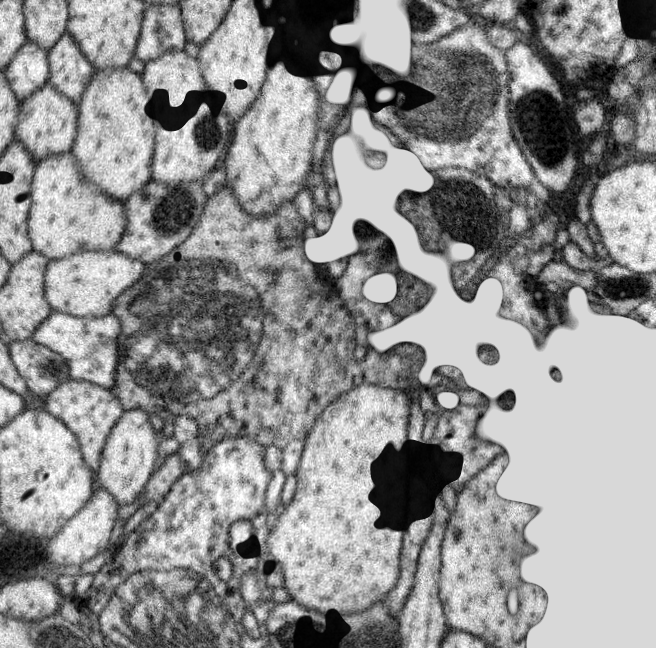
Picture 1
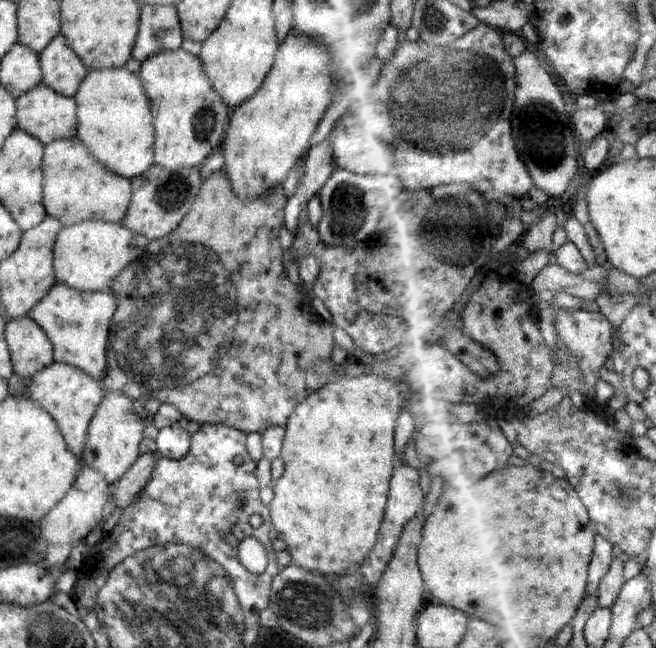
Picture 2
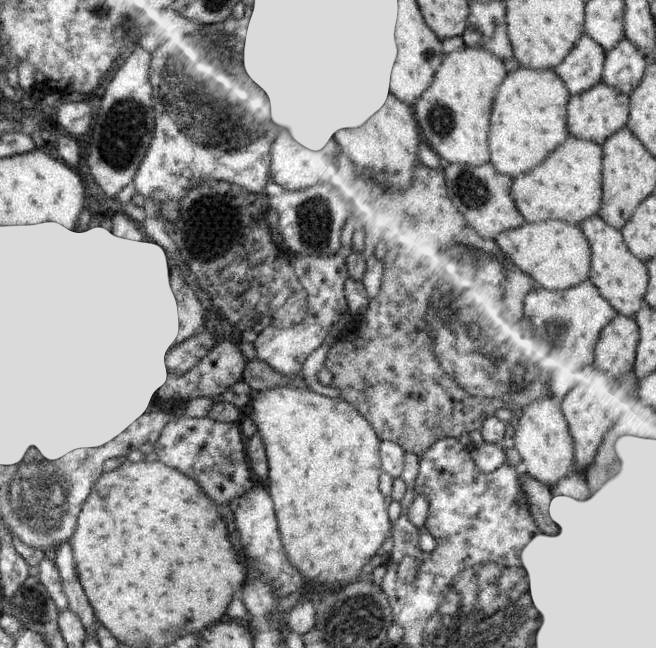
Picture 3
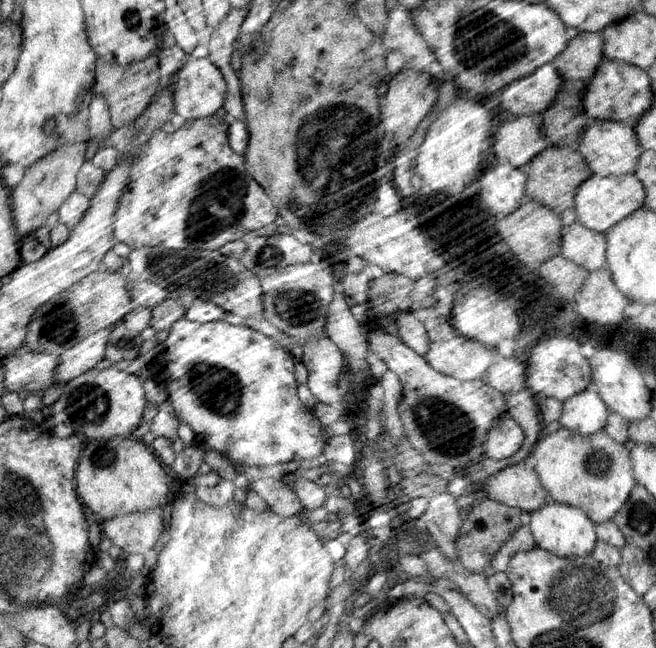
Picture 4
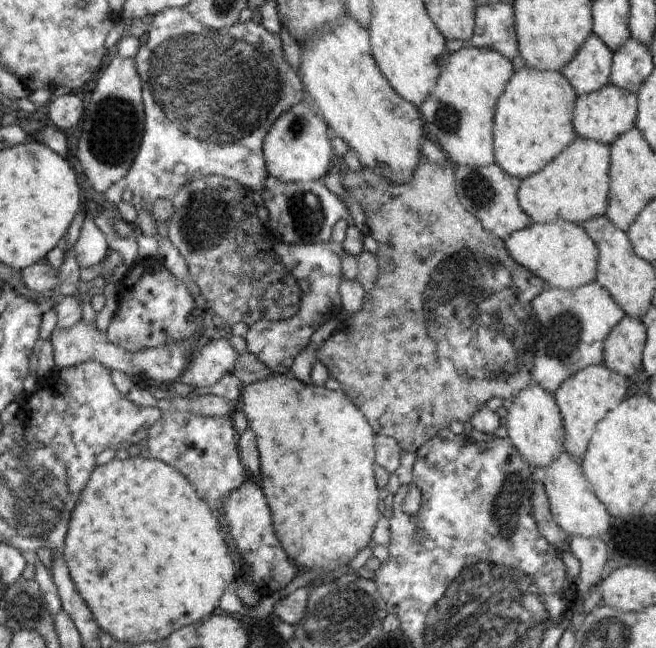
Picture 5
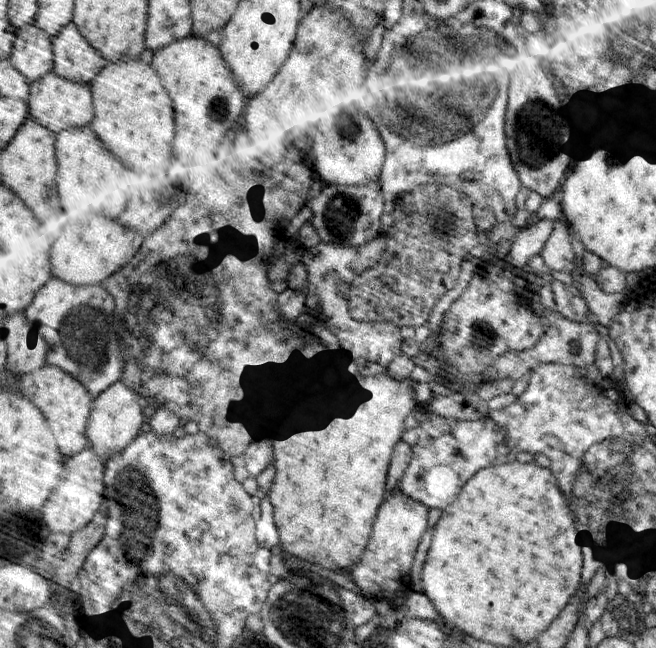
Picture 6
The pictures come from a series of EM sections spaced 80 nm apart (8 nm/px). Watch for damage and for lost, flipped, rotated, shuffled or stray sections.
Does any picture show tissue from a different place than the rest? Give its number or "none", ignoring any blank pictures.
4

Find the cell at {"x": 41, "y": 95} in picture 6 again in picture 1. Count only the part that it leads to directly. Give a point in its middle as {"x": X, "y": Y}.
{"x": 46, "y": 125}

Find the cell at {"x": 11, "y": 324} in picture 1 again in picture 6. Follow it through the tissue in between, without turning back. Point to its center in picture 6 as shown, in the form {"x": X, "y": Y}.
{"x": 15, "y": 276}

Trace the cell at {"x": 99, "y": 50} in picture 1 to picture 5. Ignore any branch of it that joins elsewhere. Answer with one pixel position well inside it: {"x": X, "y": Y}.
{"x": 553, "y": 19}

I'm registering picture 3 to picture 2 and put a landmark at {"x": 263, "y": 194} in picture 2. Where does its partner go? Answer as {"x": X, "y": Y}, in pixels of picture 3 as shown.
{"x": 379, "y": 201}

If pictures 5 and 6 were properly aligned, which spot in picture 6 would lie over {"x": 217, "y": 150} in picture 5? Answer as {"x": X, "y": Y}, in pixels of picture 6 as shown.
{"x": 430, "y": 153}

